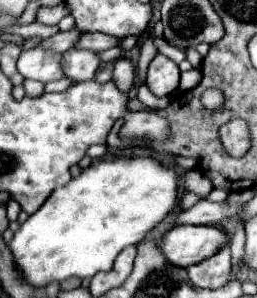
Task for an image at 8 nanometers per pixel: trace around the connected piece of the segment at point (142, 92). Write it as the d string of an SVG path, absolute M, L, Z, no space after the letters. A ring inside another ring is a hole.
M139 85L139 91L137 91L137 99L147 107L147 109L165 109L169 105L169 97L155 97L145 85Z

